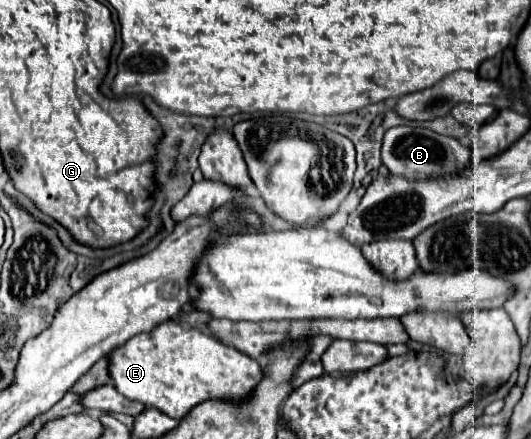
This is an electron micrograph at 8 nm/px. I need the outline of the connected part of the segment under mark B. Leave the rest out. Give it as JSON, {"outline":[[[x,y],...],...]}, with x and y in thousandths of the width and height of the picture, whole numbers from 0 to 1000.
{"outline":[[[748,285],[736,289],[725,312],[721,312],[721,335],[718,335],[718,362],[729,376],[729,385],[740,399],[759,399],[770,408],[789,408],[789,403],[838,403],[846,394],[857,394],[872,385],[883,367],[887,344],[879,349],[879,335],[868,330],[868,321],[853,312],[827,308],[812,294],[797,289],[778,289],[778,285]]]}

